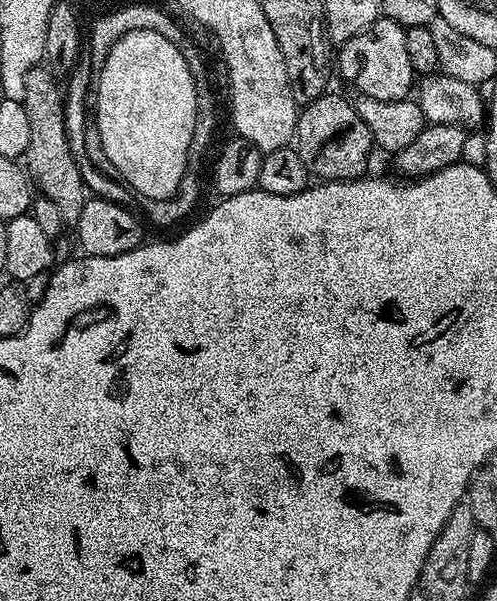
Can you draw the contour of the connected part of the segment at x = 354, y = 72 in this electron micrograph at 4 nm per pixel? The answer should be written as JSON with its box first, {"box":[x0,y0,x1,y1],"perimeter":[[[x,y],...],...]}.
{"box":[336,17,416,101],"perimeter":[[[380,17],[372,24],[366,27],[356,37],[352,37],[348,42],[341,44],[336,51],[336,71],[343,75],[358,95],[367,95],[376,101],[396,101],[405,99],[411,94],[412,88],[416,83],[416,76],[412,69],[412,61],[408,61],[408,49],[404,42],[406,28],[402,27],[396,21]]]}

